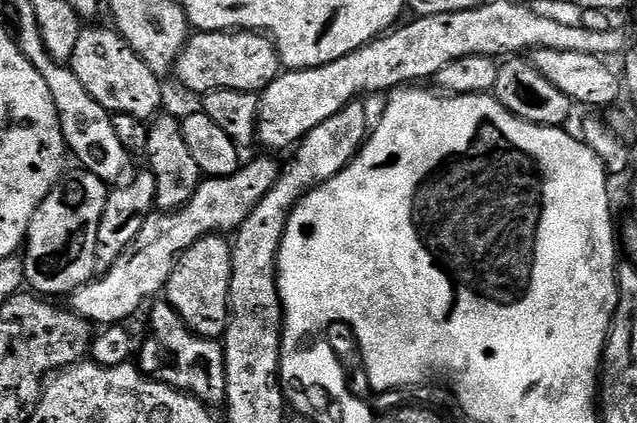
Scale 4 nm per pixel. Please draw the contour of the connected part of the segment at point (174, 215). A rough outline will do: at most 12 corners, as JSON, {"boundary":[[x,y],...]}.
{"boundary":[[258,158],[205,177],[179,210],[149,214],[70,309],[127,323],[167,287],[177,257],[239,230],[275,184]]}

